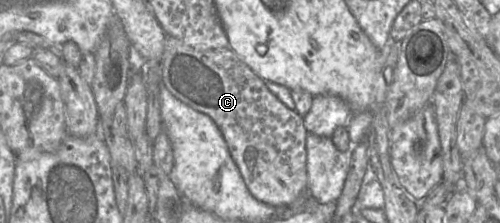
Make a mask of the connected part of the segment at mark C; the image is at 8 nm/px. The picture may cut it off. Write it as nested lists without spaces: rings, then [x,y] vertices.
[[[165,35],[161,65],[162,82],[170,93],[216,123],[248,190],[258,201],[273,207],[291,205],[307,191],[304,118],[286,107],[230,47],[198,50]]]

